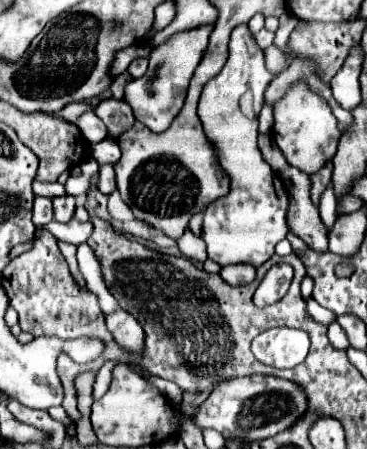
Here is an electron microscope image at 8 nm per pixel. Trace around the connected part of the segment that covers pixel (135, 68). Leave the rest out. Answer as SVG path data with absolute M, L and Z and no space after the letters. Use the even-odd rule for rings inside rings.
M136 58L136 60L128 66L128 72L130 72L132 78L140 78L146 70L148 70L148 60L146 60L146 58Z

